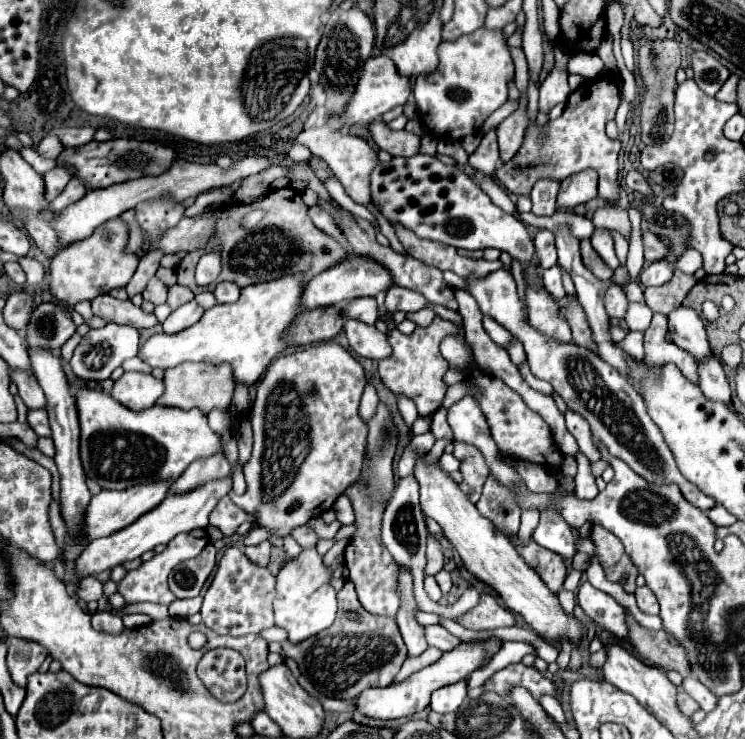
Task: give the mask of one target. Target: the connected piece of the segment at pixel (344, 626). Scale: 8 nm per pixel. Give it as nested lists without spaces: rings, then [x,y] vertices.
[[[346,581],[344,589],[338,591],[338,613],[330,629],[326,629],[324,633],[318,633],[316,637],[308,637],[308,641],[302,641],[300,645],[292,645],[290,641],[284,641],[282,651],[286,657],[292,657],[298,663],[302,675],[314,685],[318,693],[326,697],[336,697],[336,699],[354,699],[364,689],[390,685],[392,661],[396,661],[396,645],[400,645],[400,631],[398,631],[396,621],[392,617],[376,617],[368,613],[360,605],[352,581]]]

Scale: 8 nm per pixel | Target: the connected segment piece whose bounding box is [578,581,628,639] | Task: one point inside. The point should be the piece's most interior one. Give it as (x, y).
(603, 608)

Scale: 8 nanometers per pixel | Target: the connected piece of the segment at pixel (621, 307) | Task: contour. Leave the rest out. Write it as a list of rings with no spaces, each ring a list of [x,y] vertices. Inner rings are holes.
[[[612,285],[606,295],[604,295],[604,305],[606,305],[606,313],[610,315],[610,319],[624,319],[626,309],[628,309],[628,299],[622,291],[622,287]]]

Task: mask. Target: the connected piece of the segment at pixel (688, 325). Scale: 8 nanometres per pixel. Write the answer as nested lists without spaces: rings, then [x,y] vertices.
[[[684,305],[676,307],[668,315],[668,323],[670,323],[672,341],[678,347],[690,351],[696,361],[710,355],[710,345],[708,345],[708,339],[706,339],[704,323],[694,309],[688,309]]]

